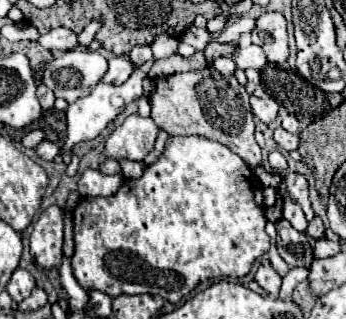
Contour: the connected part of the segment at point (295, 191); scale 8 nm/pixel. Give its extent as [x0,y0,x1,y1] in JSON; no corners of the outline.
[285,173,313,221]

